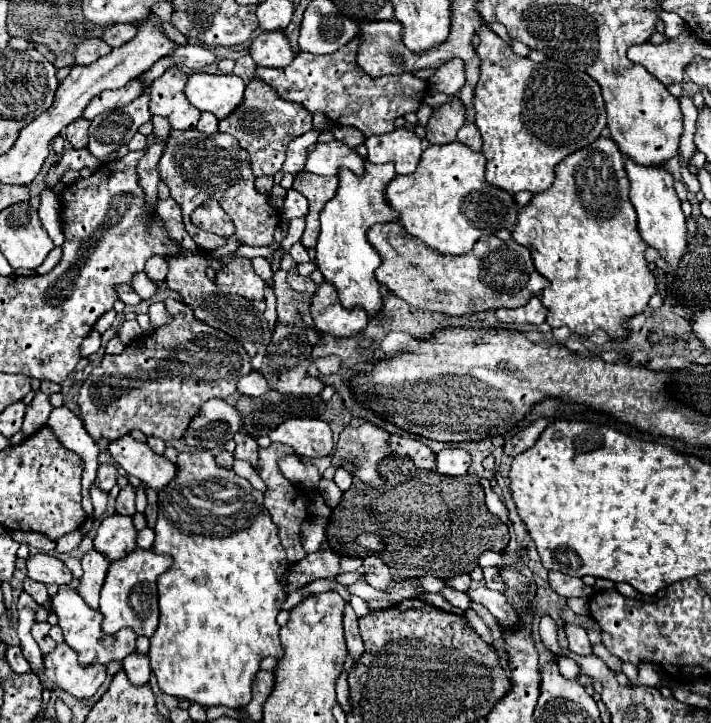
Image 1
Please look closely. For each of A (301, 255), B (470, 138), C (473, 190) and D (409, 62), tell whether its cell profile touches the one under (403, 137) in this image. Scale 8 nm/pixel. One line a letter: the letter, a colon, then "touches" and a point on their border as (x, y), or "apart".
A: apart
B: apart
C: touches (415, 168)
D: apart

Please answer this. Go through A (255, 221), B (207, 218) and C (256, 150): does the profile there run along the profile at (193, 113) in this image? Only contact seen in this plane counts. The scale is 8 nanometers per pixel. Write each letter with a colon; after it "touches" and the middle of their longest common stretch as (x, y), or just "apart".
A: touches (182, 130)
B: apart
C: apart

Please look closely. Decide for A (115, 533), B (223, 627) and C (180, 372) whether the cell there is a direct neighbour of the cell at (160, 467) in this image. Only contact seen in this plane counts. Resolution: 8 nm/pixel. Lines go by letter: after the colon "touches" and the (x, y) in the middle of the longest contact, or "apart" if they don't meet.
A: apart
B: touches (172, 479)
C: touches (120, 437)

